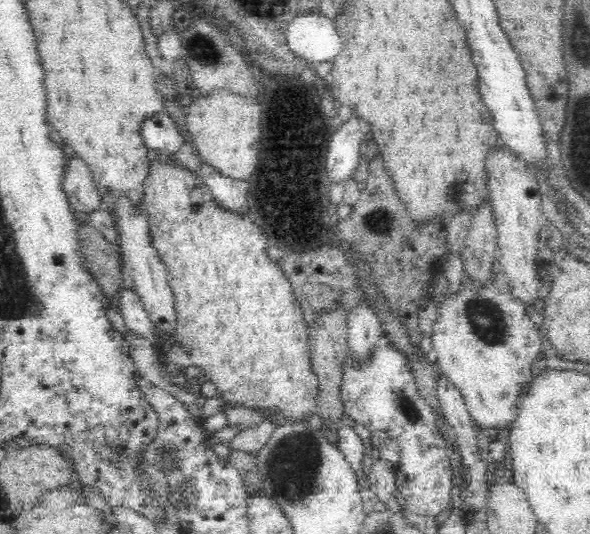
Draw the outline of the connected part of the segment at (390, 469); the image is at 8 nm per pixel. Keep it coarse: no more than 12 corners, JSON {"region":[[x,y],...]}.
{"region":[[383,458],[372,463],[371,488],[387,508],[401,510],[395,464]]}

